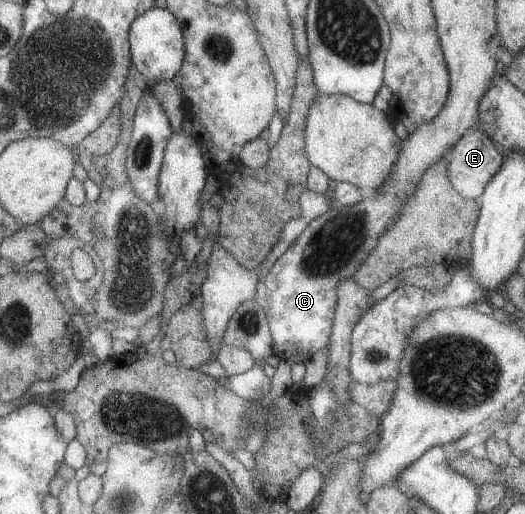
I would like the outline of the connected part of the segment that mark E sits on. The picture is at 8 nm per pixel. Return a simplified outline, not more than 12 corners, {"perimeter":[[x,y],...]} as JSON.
{"perimeter":[[479,128],[448,152],[446,178],[478,201],[504,153]]}

